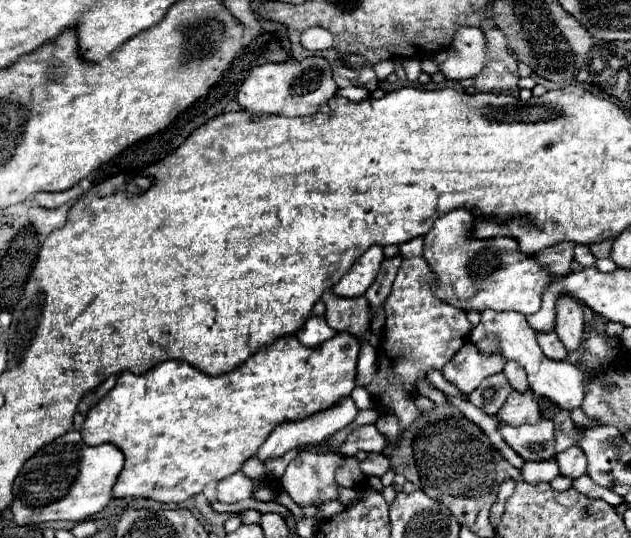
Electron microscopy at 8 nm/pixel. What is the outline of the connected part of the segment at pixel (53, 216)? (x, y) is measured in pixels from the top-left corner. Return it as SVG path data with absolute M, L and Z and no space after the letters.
M69 202L69 204L61 206L61 208L55 208L55 210L33 206L29 210L29 222L33 224L33 228L35 228L35 232L39 236L47 236L47 234L51 234L53 230L57 230L57 228L61 228L65 224L65 216L67 216L71 204L73 202Z

